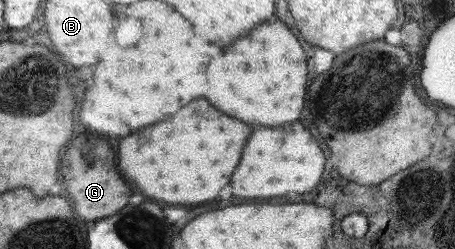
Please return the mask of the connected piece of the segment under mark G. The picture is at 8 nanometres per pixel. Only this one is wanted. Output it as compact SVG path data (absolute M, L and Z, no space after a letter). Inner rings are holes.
M99 137L71 141L59 163L59 173L63 177L63 183L67 185L67 193L71 195L75 213L81 215L85 221L96 221L101 217L108 217L109 213L115 213L117 209L127 205L127 199L131 195L131 189L125 185L125 181L117 173L113 151L109 149L107 141ZM79 147L81 147L81 159L79 159Z

